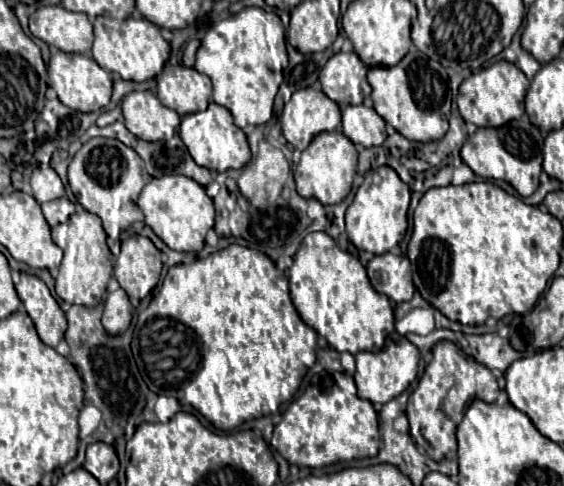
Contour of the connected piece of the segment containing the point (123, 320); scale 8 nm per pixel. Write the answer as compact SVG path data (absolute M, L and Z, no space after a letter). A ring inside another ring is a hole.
M119 288L117 292L111 292L105 300L103 308L103 326L109 330L109 334L121 334L129 328L131 324L131 304L127 294Z

